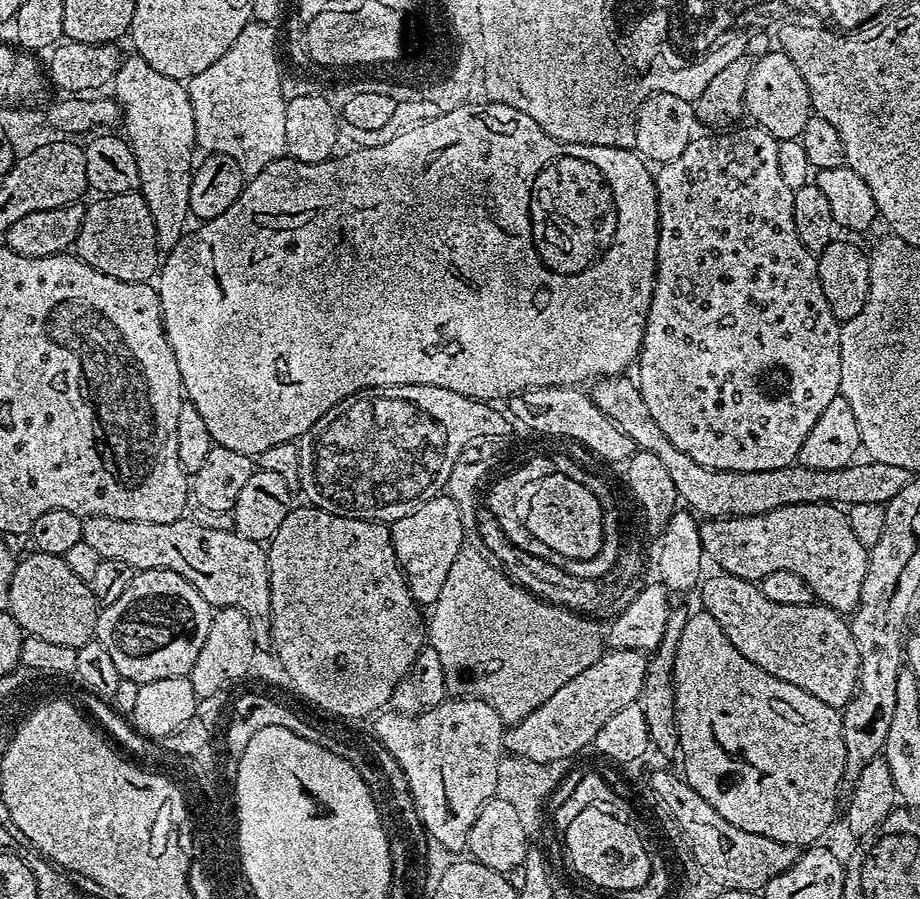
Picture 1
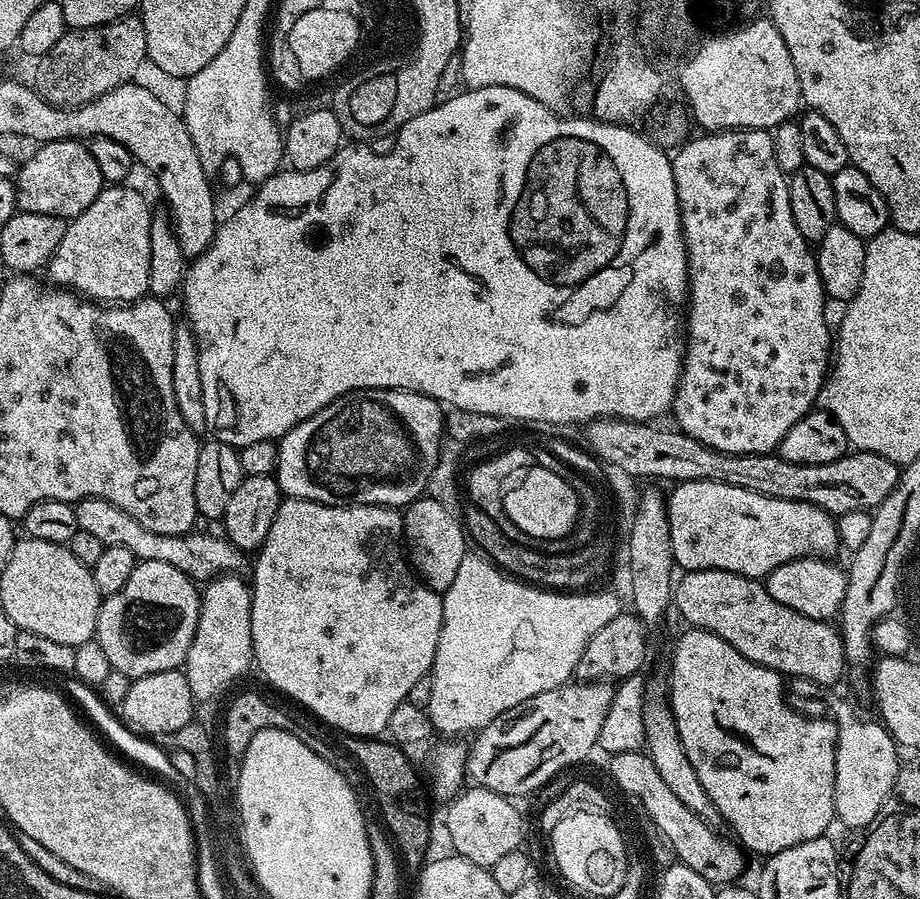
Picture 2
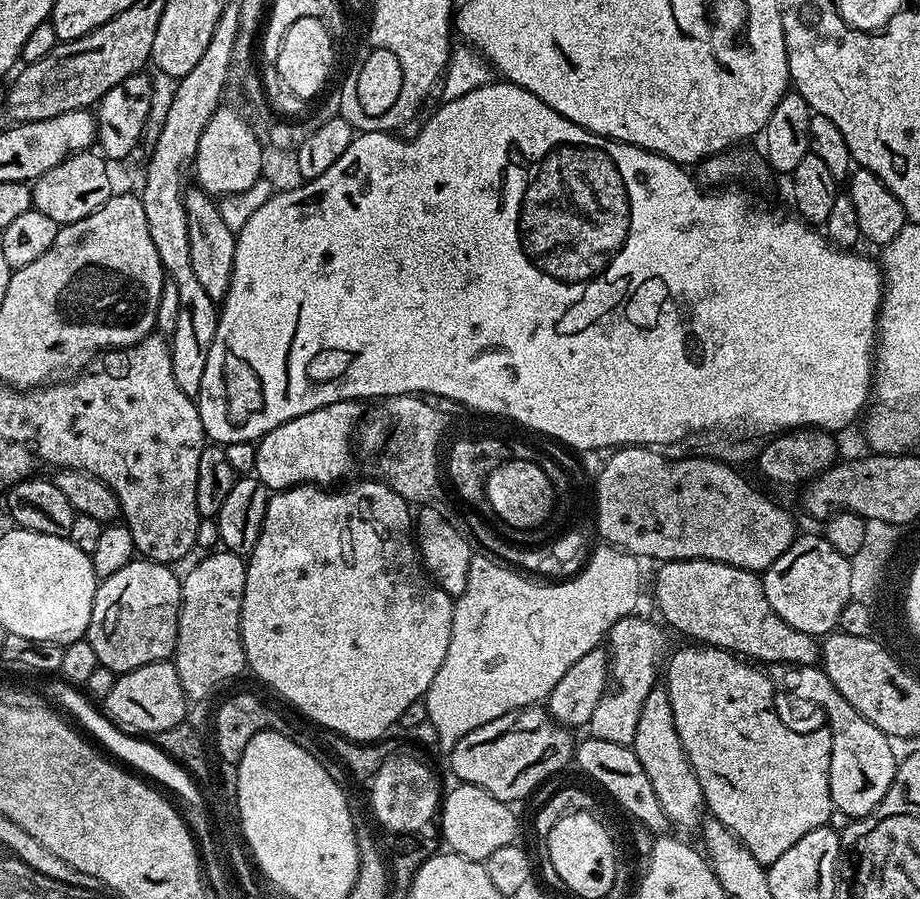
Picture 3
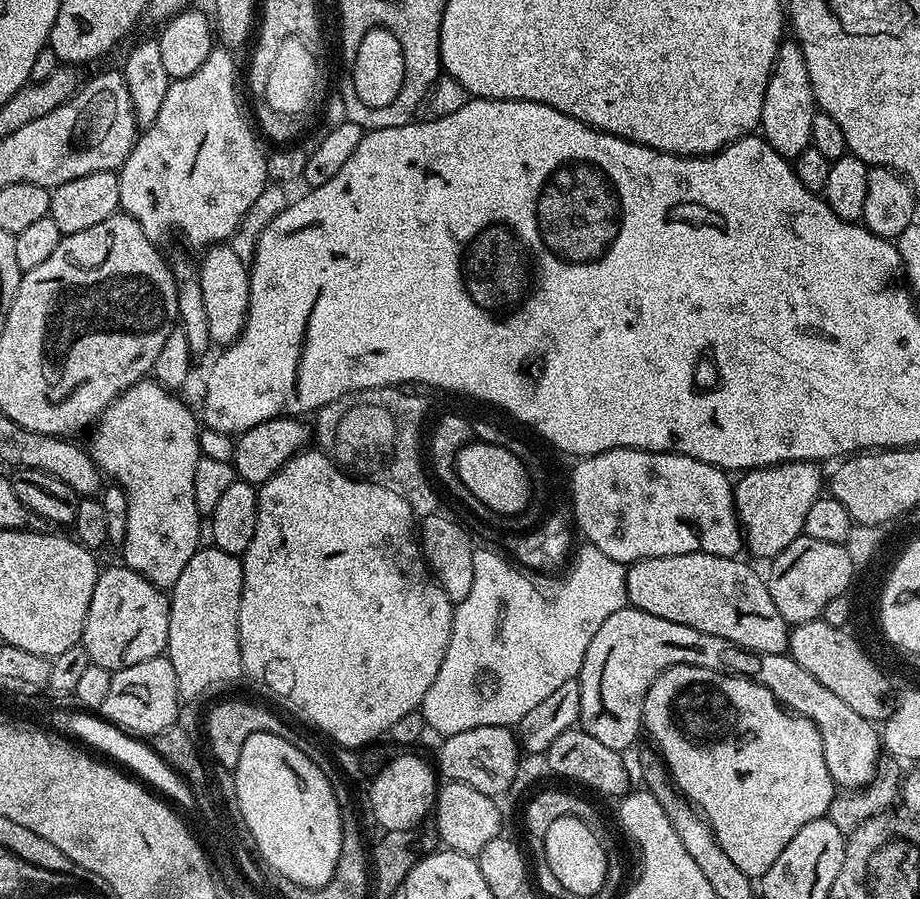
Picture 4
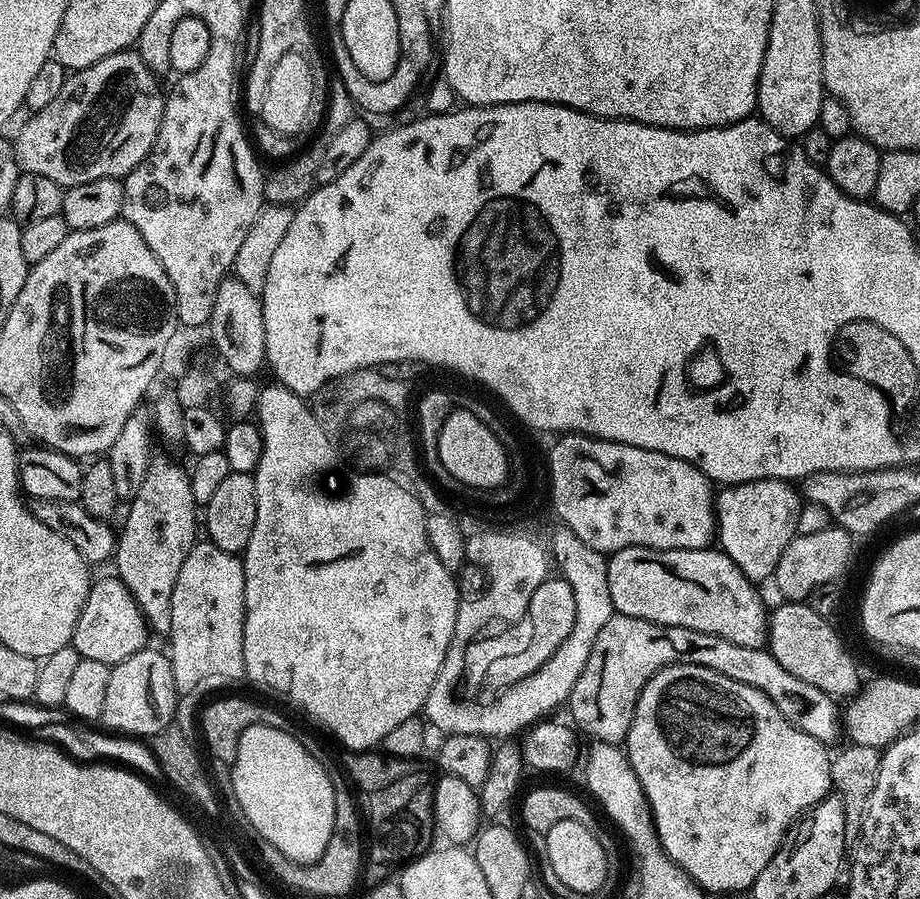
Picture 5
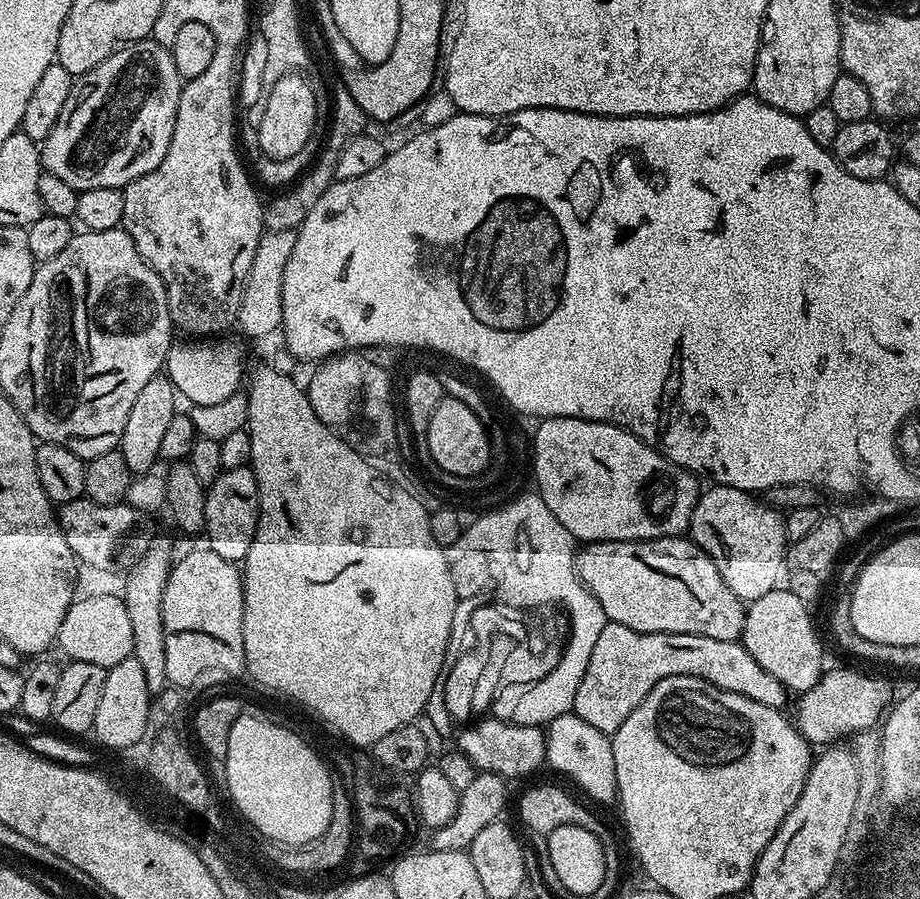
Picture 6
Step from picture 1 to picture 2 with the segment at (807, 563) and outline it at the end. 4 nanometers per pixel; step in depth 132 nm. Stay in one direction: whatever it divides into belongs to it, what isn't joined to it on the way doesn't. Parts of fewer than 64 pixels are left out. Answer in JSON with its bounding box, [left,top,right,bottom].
[667,480,841,578]

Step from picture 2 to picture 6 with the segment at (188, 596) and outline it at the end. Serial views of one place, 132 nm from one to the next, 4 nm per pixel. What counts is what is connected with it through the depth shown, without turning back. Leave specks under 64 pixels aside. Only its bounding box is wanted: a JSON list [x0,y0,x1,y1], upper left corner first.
[58,595,134,669]

